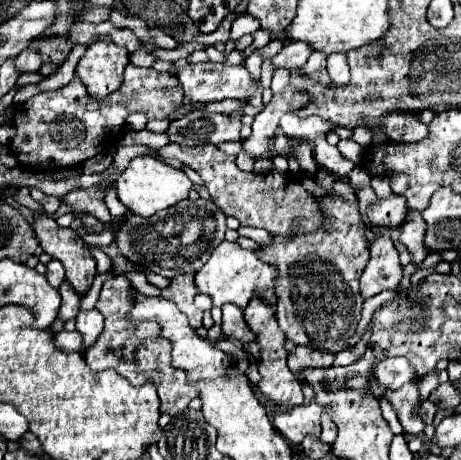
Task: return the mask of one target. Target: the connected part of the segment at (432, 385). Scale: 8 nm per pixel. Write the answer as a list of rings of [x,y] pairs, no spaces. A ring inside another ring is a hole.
[[[433,369],[429,375],[424,376],[417,381],[417,386],[422,400],[420,400],[419,405],[415,407],[415,413],[419,413],[421,403],[429,398],[432,391],[439,387],[439,371]]]

